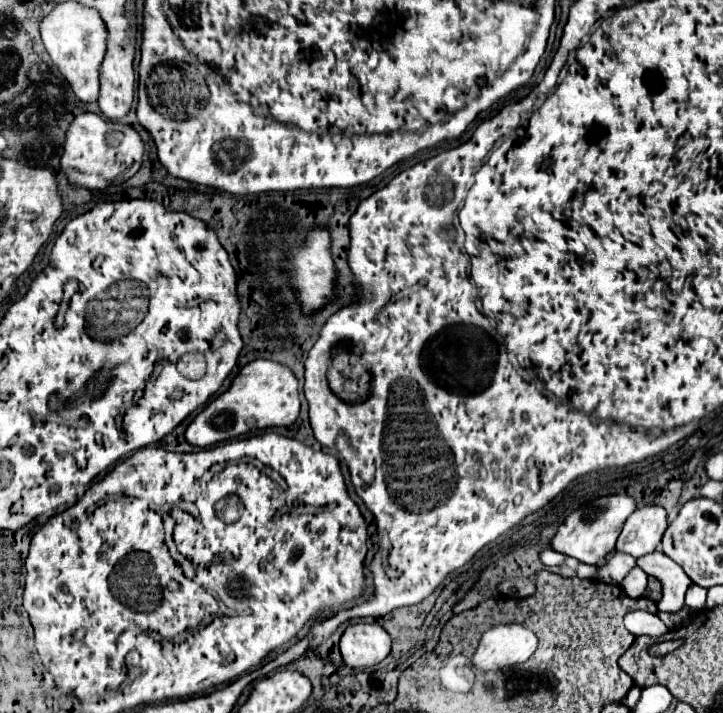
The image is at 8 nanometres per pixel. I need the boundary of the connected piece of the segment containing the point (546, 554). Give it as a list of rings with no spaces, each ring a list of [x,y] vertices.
[[[544,550],[544,552],[540,554],[540,560],[542,560],[542,564],[544,564],[544,566],[564,564],[564,562],[566,562],[566,558],[568,558],[568,556],[564,556],[564,554],[556,552],[556,550]]]

